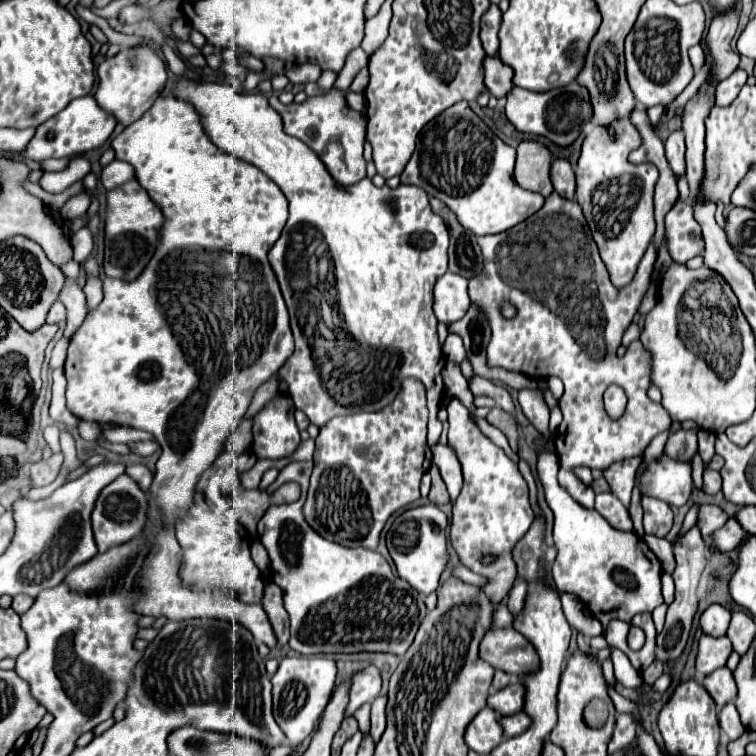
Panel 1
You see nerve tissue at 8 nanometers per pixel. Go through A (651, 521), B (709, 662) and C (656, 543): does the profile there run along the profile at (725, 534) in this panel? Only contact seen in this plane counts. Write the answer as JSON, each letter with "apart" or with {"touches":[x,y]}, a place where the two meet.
{"A":"apart","B":"apart","C":"apart"}

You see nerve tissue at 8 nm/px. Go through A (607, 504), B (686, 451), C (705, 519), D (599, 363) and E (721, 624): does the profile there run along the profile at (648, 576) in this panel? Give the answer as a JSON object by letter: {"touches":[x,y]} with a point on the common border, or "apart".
{"A":{"touches":[609,523]},"B":"apart","C":"apart","D":{"touches":[565,489]},"E":"apart"}

